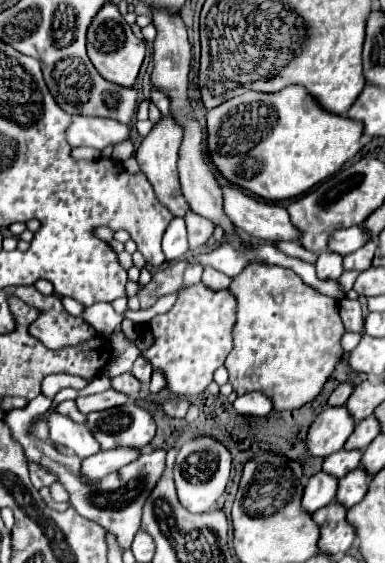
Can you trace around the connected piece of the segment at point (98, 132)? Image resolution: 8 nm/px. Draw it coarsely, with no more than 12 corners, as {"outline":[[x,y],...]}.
{"outline":[[72,116],[70,146],[104,150],[130,140],[110,118]]}

